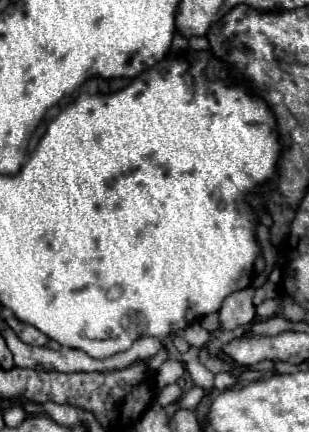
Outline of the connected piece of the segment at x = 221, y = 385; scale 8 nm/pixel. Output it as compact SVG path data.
M220 372L220 374L216 374L216 378L214 378L214 388L216 388L216 390L226 390L228 386L234 386L236 382L238 382L238 378L234 378L232 374Z

